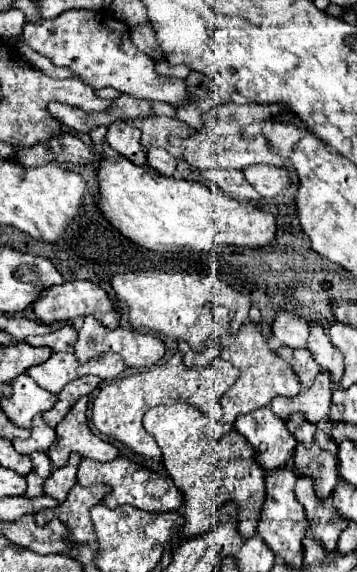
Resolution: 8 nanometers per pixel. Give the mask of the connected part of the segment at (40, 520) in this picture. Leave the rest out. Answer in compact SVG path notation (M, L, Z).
M74 484L72 490L68 492L68 498L58 504L56 508L44 508L34 514L36 524L44 526L52 518L60 518L60 522L68 530L68 540L70 542L92 542L96 538L92 520L90 520L90 506L100 504L102 498L110 492L106 484L92 484L88 488Z

